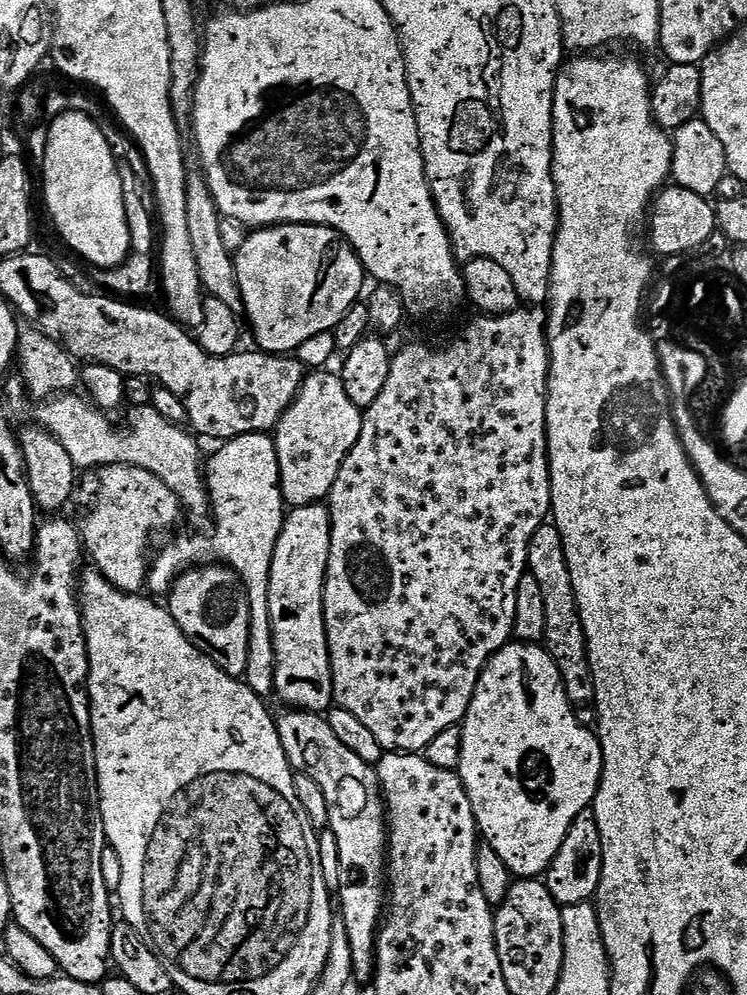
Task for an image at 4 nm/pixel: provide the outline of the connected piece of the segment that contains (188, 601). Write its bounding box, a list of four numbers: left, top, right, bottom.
[166,563,252,678]

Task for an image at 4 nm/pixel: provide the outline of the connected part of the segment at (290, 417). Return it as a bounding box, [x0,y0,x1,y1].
[274,370,364,508]

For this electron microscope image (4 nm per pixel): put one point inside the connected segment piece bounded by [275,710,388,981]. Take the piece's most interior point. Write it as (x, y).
(356, 806)

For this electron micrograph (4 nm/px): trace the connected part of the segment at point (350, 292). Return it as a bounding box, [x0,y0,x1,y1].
[234,224,366,354]

